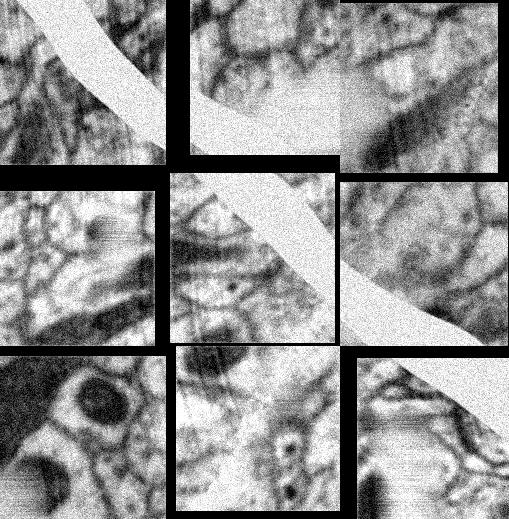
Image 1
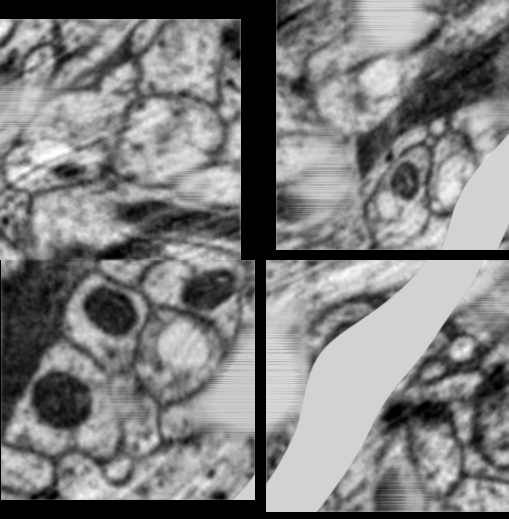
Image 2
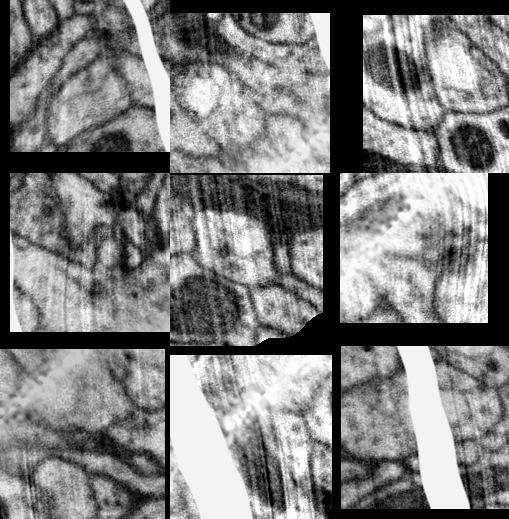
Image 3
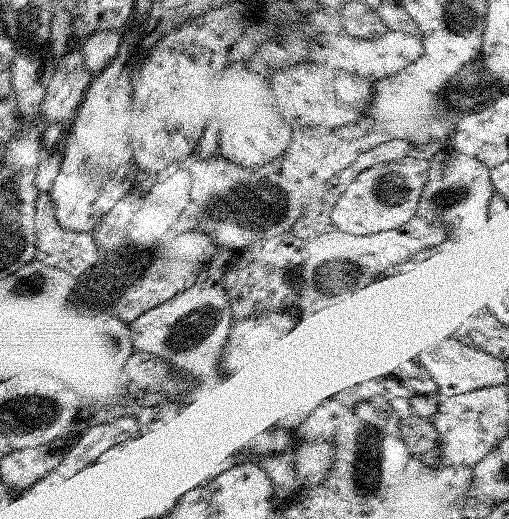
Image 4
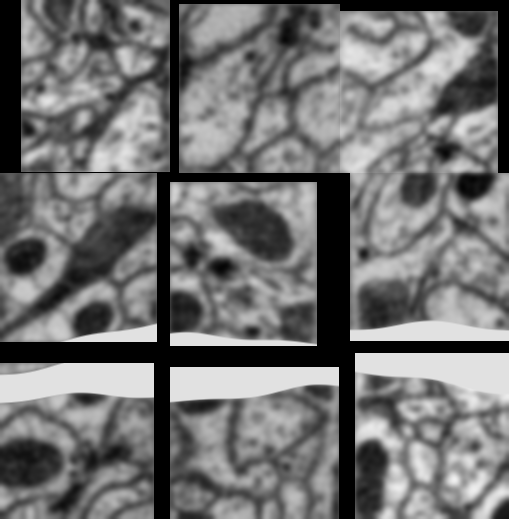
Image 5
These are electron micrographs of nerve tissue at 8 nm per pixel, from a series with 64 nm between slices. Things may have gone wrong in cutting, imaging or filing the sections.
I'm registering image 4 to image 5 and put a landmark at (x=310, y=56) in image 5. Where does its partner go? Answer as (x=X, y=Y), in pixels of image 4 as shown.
(x=275, y=43)

